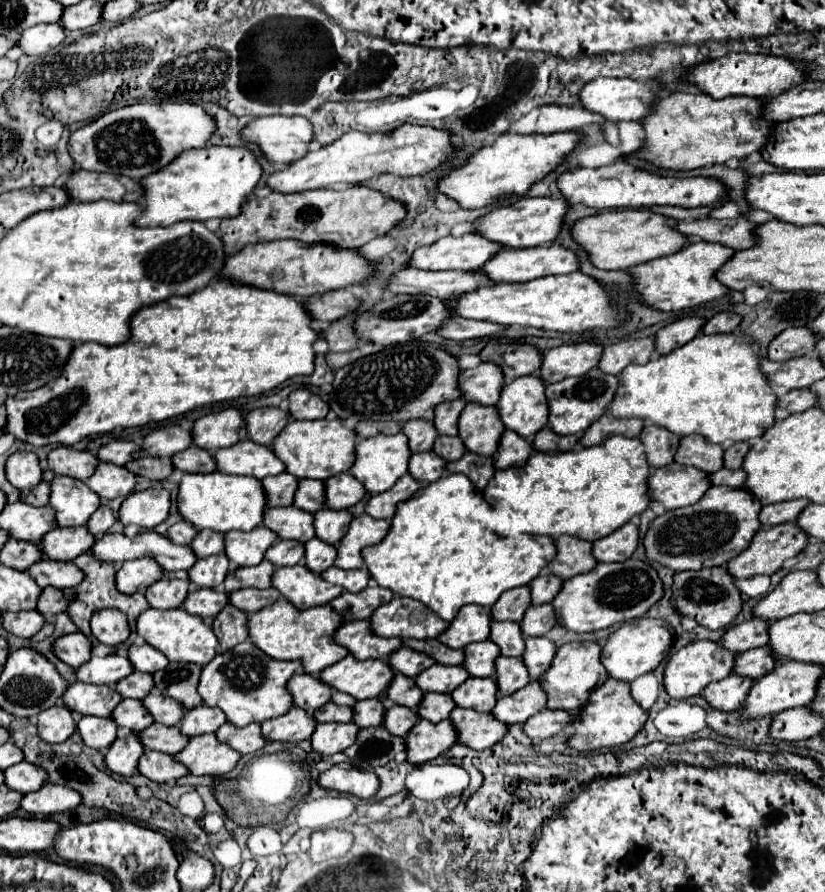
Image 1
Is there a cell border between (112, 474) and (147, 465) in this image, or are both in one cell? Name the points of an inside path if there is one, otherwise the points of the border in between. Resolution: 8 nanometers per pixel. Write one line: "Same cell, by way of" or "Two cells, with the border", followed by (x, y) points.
Two cells, with the border (125, 466), (127, 469), (130, 469), (133, 473), (140, 475)

